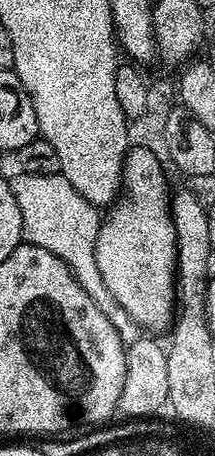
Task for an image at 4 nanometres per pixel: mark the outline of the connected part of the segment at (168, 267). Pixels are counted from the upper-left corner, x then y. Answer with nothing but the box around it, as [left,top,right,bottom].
[95,146,177,336]

